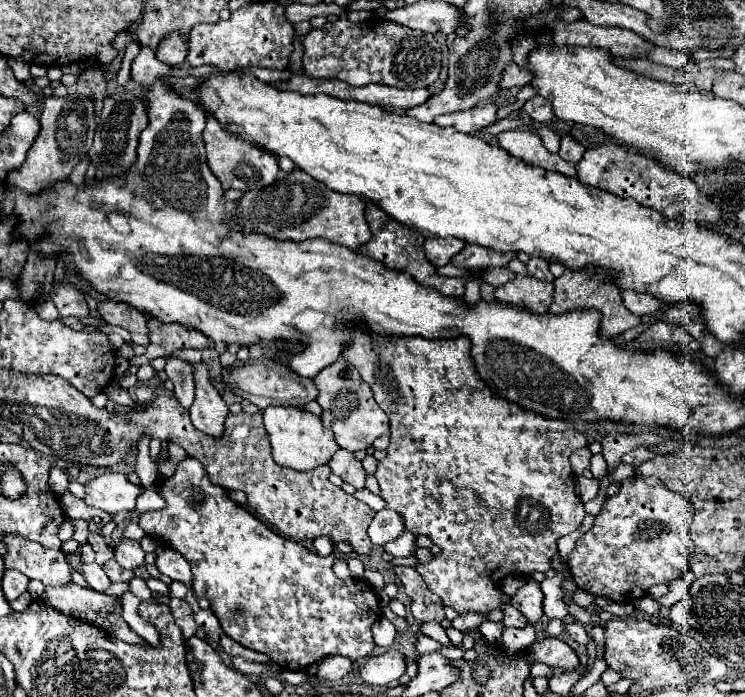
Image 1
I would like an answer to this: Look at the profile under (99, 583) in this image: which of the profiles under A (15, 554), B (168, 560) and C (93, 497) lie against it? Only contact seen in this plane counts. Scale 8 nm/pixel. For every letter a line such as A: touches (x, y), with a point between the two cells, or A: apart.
A: touches (68, 563)
B: apart
C: apart

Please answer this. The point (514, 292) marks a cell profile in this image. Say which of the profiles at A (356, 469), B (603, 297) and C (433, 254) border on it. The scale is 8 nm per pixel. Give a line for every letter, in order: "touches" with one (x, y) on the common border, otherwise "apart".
A: apart
B: touches (552, 297)
C: apart

